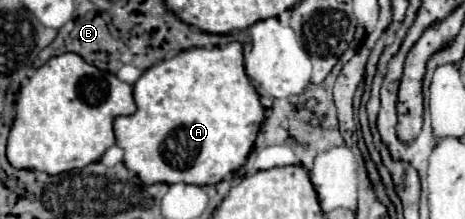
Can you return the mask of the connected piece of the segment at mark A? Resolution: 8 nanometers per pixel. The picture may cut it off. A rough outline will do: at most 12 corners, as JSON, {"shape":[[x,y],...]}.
{"shape":[[243,45],[187,49],[133,85],[123,163],[215,185],[265,107]]}

